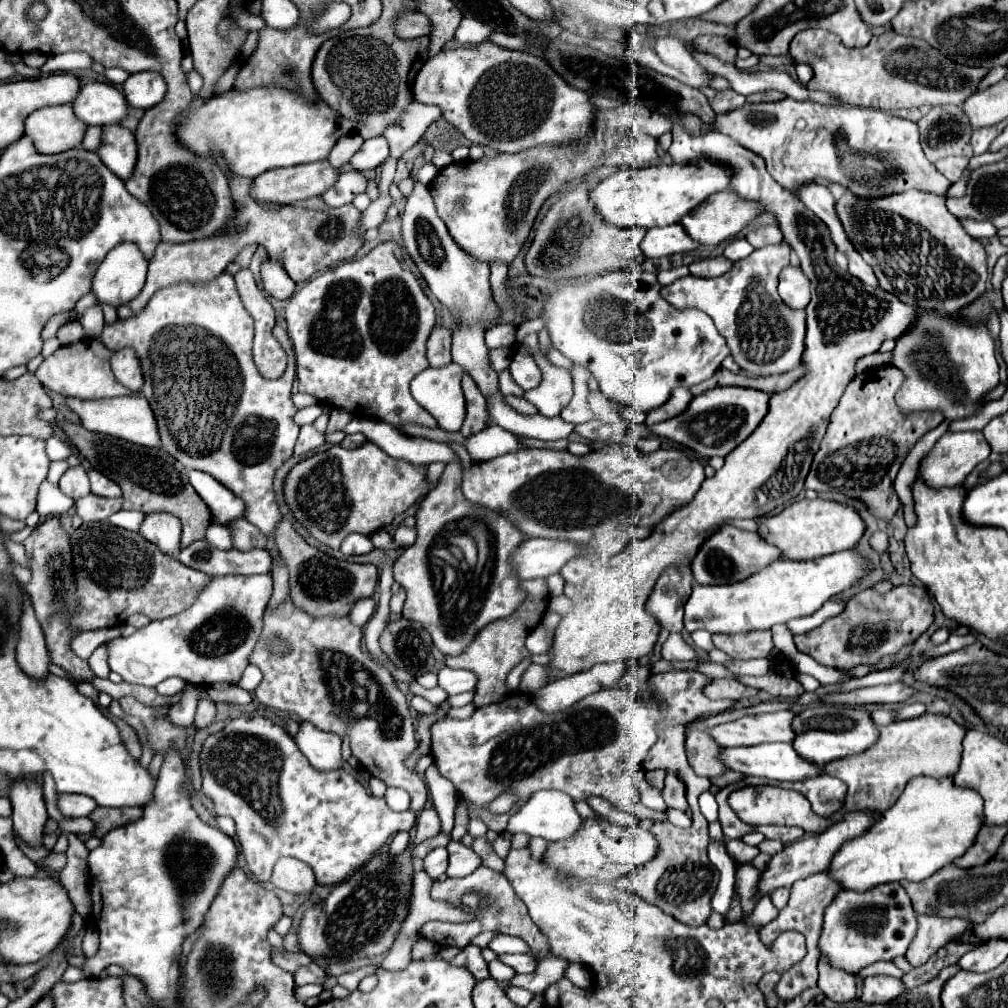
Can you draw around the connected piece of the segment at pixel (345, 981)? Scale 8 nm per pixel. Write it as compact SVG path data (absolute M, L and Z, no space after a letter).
M367 965L367 967L361 967L361 969L355 969L355 971L349 971L349 973L339 975L337 981L339 981L339 985L343 985L345 989L355 991L357 985L359 985L359 981L361 981L363 977L367 977L367 975L373 975L375 969L379 969L379 965Z

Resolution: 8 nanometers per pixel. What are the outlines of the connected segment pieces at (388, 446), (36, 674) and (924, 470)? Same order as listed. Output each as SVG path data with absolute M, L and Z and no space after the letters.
M355 417L343 427L345 433L363 433L369 441L377 443L391 457L401 457L413 461L415 465L429 465L433 461L461 463L461 459L445 443L429 441L423 437L401 435L393 425L373 419L373 417Z
M31 605L25 607L21 619L21 639L17 643L17 663L35 681L43 681L49 675L49 651L45 647L45 637L41 625L35 617Z
M947 431L935 447L921 459L919 465L919 477L927 481L927 485L939 489L939 487L955 487L965 481L965 477L973 471L973 467L981 461L985 461L991 455L991 447L987 439L983 437L983 431L959 431L951 433Z

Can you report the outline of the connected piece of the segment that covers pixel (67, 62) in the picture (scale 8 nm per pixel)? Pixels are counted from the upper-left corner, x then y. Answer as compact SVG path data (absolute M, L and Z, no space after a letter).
M63 53L47 57L45 65L39 69L41 73L71 73L79 69L89 69L93 59L87 53Z

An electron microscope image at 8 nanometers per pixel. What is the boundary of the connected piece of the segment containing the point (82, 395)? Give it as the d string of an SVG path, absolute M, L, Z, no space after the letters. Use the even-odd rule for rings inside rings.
M85 339L71 345L61 345L53 355L49 355L39 369L35 371L35 377L51 391L63 395L63 397L79 397L79 399L101 399L101 397L117 397L117 395L129 395L131 391L121 385L111 367L111 349L107 349L97 339ZM59 353L59 355L57 355Z

